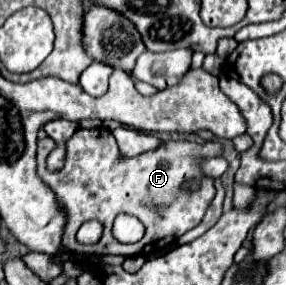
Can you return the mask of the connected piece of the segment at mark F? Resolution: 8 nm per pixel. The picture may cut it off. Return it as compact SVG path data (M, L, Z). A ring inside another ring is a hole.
M106 127L96 129L76 129L76 133L66 141L66 163L60 171L50 171L46 167L46 157L56 147L54 139L42 137L38 141L38 175L56 193L58 201L68 213L68 225L64 229L64 245L68 249L98 253L98 255L150 255L164 253L182 233L194 229L210 201L214 199L214 181L200 171L202 157L214 157L224 153L220 141L208 141L204 145L192 141L166 141L158 149L146 151L132 159L120 159L116 139ZM188 181L196 181L196 189L184 189ZM118 213L136 215L144 227L146 235L136 245L118 243L112 237L112 221ZM86 221L100 221L104 231L96 245L80 245L76 241L76 231Z

